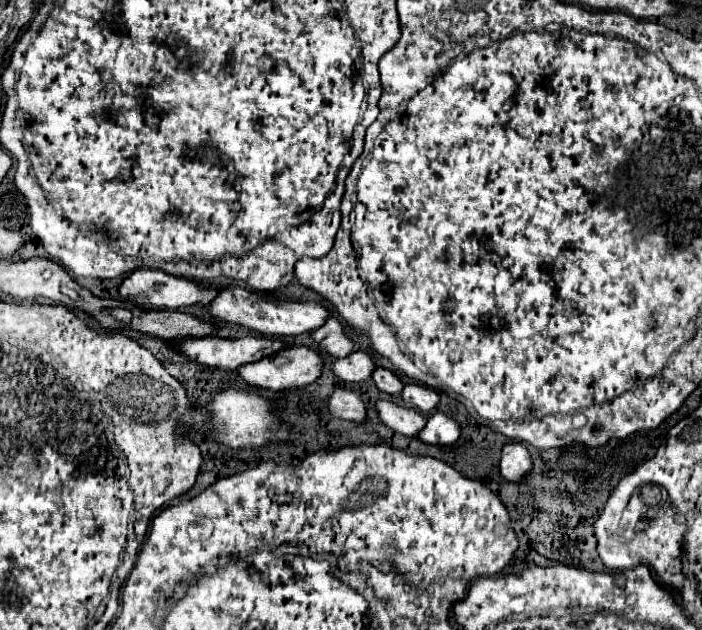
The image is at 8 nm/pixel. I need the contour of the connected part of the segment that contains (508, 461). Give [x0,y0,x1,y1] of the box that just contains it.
[500,443,532,481]

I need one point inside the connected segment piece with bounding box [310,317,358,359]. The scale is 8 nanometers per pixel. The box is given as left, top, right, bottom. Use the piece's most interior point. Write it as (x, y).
(330, 337)

